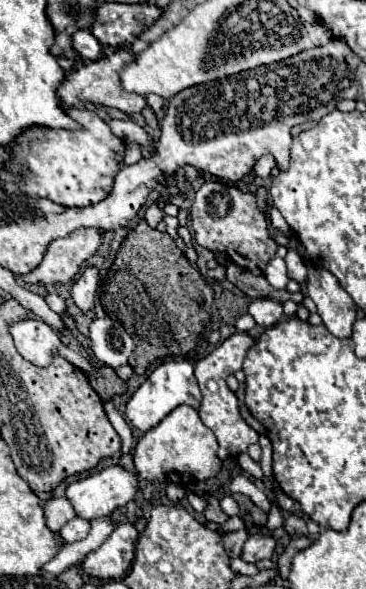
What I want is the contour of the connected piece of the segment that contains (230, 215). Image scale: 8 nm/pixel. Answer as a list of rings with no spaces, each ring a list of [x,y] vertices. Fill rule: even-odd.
[[[206,181],[194,195],[190,217],[194,239],[200,247],[228,253],[238,267],[254,275],[264,273],[266,263],[274,257],[278,249],[278,245],[268,235],[268,223],[266,217],[258,211],[256,197],[252,193],[242,193],[234,185],[222,181]]]

